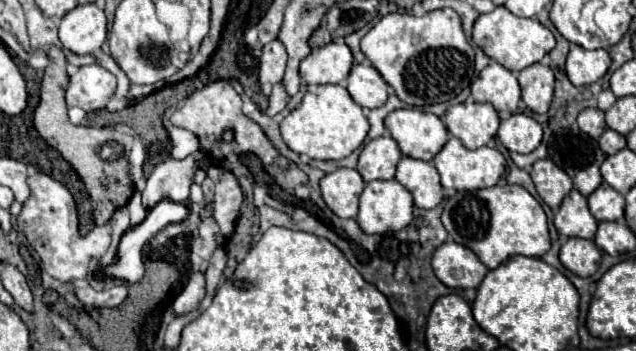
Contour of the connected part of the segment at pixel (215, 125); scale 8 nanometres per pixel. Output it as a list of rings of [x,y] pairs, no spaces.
[[[217,80],[217,82],[211,82],[209,86],[193,92],[181,106],[177,106],[173,112],[171,112],[171,124],[173,126],[179,126],[179,128],[185,128],[185,130],[191,130],[199,136],[201,140],[201,146],[203,150],[211,156],[211,146],[219,146],[221,144],[221,136],[225,130],[233,130],[235,134],[235,142],[225,142],[225,152],[235,152],[237,158],[239,158],[239,152],[251,152],[255,154],[265,170],[269,172],[269,176],[283,188],[283,190],[291,190],[295,188],[297,184],[307,184],[307,174],[303,170],[297,168],[297,164],[293,164],[291,160],[283,158],[269,142],[269,138],[263,134],[263,130],[259,130],[259,124],[255,124],[251,118],[247,118],[243,112],[241,112],[241,98],[239,94],[233,90],[233,86],[225,80]]]

